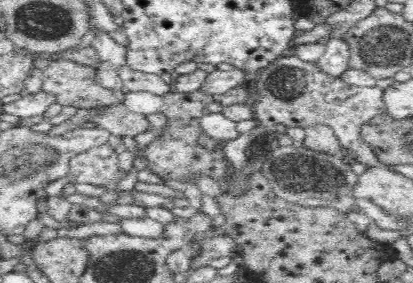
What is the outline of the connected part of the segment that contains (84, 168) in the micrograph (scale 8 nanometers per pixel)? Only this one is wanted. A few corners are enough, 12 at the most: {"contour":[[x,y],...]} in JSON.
{"contour":[[109,143],[78,154],[47,197],[67,184],[113,191],[128,176]]}

